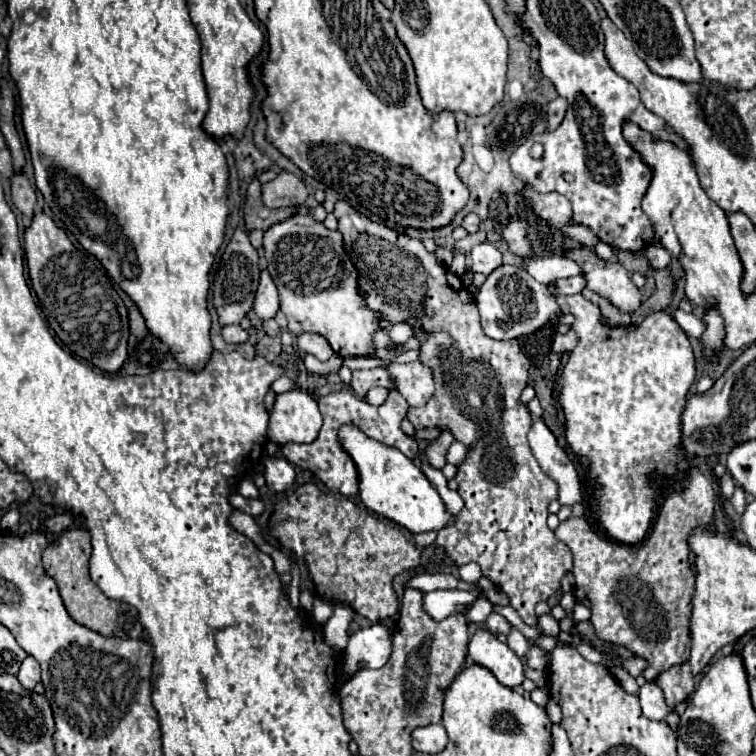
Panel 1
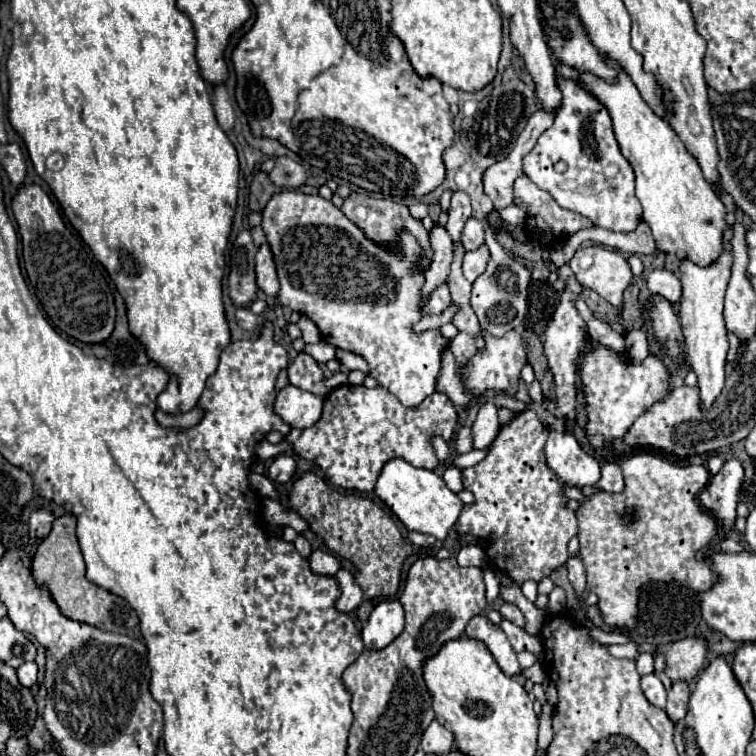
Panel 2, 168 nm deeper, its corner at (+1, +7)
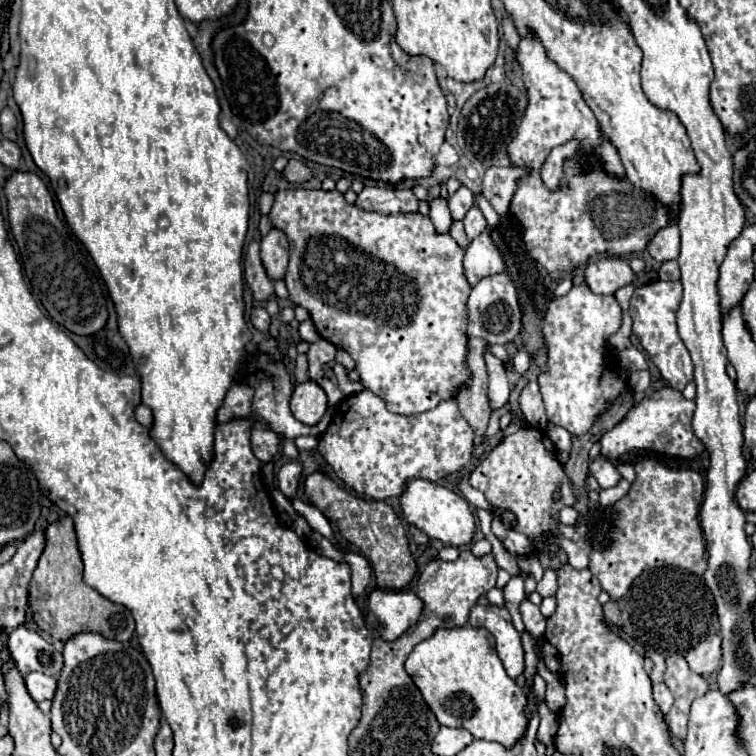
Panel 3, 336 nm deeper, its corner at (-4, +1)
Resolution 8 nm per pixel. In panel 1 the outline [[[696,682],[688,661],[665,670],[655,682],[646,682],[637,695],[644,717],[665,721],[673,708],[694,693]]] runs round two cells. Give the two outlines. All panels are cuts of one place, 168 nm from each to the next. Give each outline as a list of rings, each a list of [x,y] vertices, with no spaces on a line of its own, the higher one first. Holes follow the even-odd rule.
[[[688,661],[680,666],[672,666],[656,679],[656,684],[662,689],[664,699],[672,710],[694,693],[697,679],[692,676]]]
[[[646,682],[639,687],[639,703],[645,718],[665,721],[671,708],[667,706],[662,689],[655,682]]]

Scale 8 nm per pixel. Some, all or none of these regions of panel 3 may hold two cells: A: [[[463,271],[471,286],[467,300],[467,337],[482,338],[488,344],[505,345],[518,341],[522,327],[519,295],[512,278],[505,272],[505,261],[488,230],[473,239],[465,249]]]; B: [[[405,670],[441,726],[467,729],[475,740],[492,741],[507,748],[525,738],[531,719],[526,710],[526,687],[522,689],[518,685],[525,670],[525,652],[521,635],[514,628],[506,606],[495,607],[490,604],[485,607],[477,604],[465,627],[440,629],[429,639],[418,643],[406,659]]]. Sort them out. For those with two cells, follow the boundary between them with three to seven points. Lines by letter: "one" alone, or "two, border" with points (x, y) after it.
A: two, border (504, 272), (484, 276), (471, 287)
B: two, border (467, 625), (483, 627), (489, 633), (503, 668), (509, 676), (517, 680)

